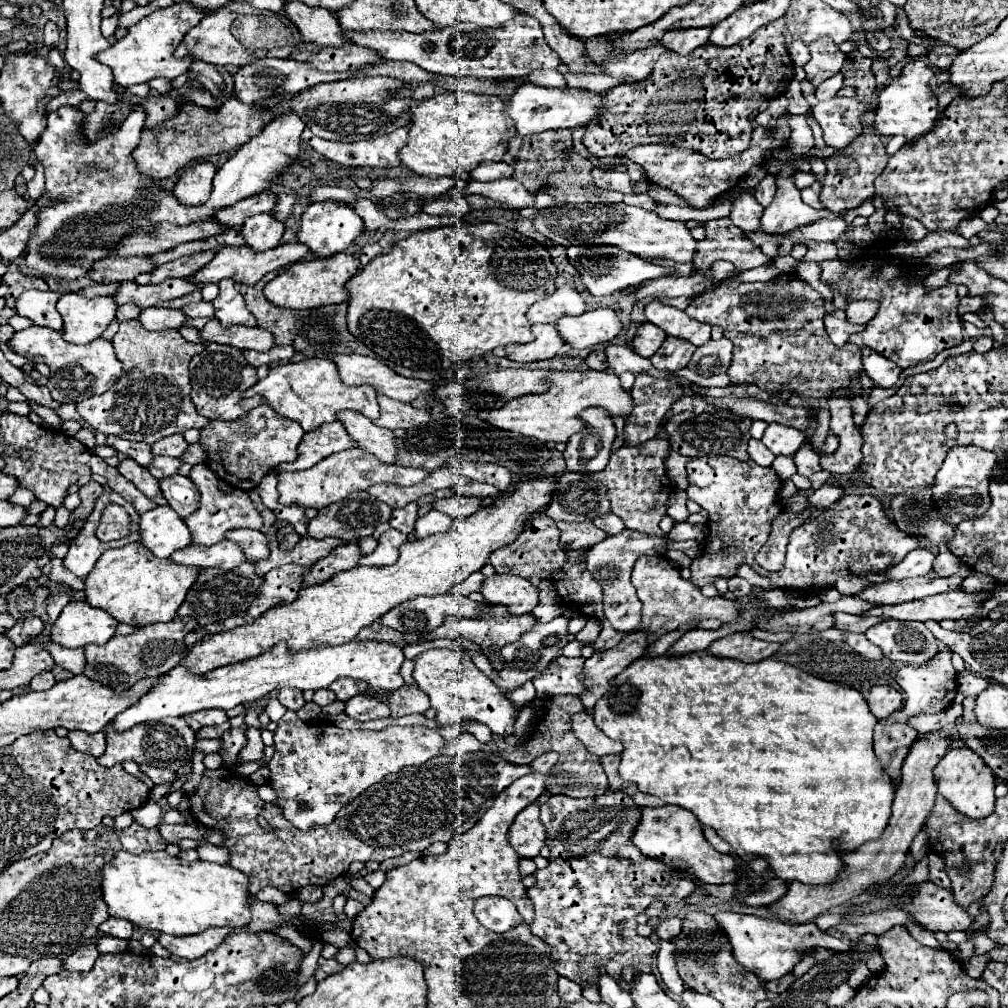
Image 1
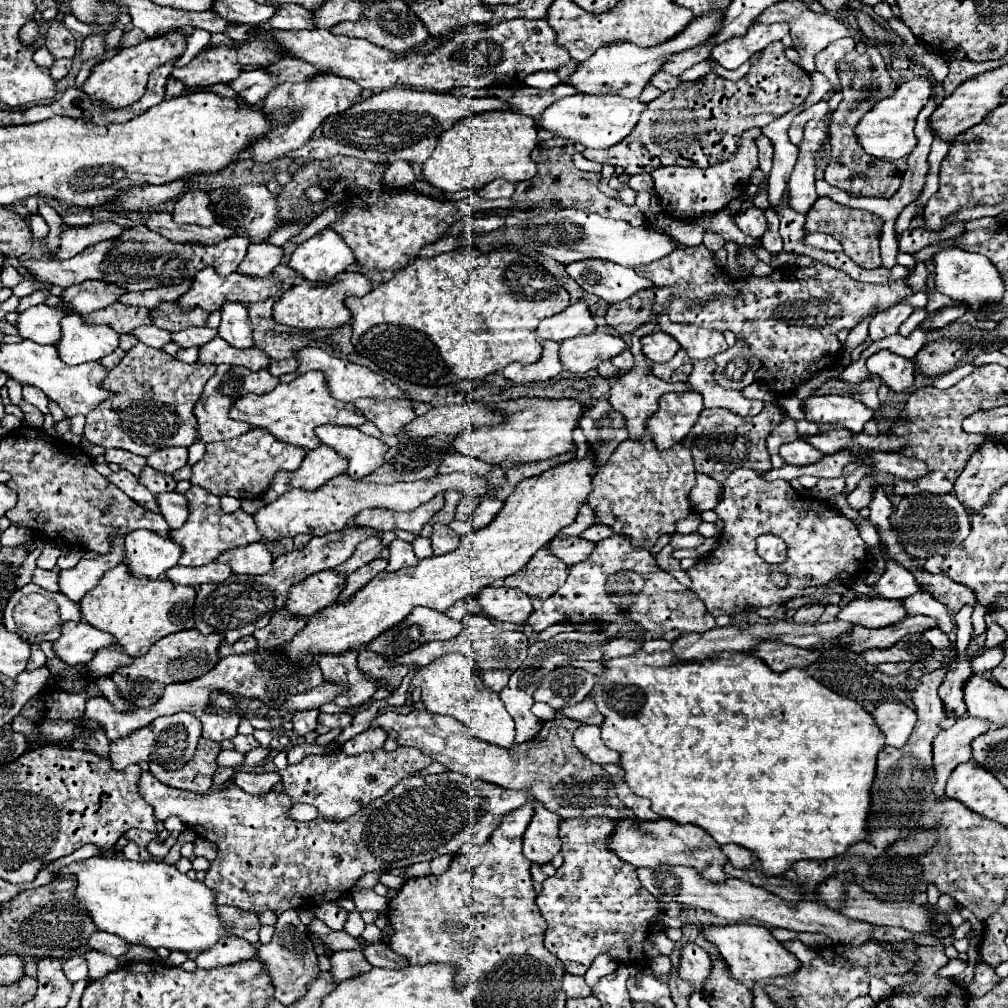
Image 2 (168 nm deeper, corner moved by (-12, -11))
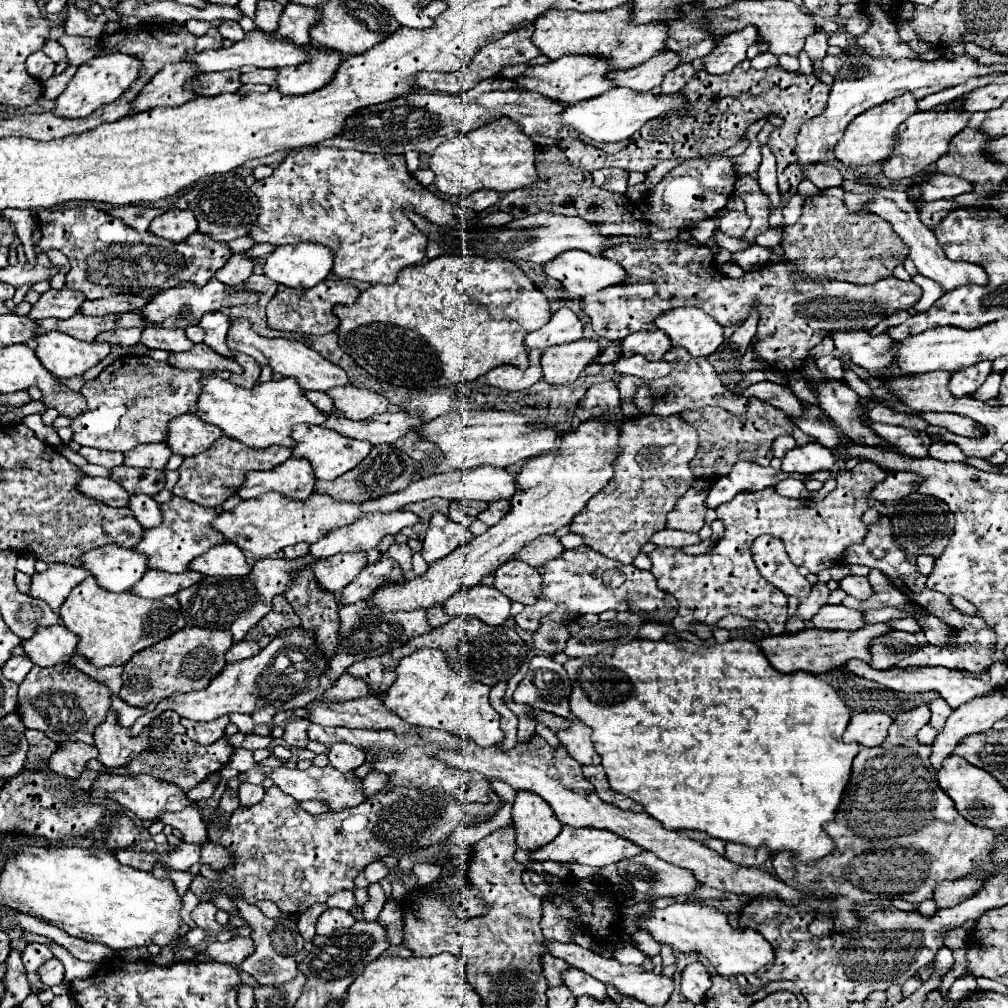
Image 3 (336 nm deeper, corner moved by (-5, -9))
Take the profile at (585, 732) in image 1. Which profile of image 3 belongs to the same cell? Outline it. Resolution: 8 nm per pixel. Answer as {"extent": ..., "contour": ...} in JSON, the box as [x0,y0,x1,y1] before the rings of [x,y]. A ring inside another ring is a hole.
{"extent":[556,722,602,764],"contour":[[[574,722],[570,728],[558,730],[556,734],[574,760],[578,760],[580,764],[600,764],[602,758],[590,740],[592,730],[586,724]]]}

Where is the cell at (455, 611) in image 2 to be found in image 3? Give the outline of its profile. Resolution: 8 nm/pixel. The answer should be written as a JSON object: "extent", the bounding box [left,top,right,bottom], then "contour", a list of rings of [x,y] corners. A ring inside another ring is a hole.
{"extent":[428,606,450,628],"contour":[[[432,606],[428,610],[428,622],[434,624],[434,628],[444,626],[446,622],[450,622],[450,616],[444,612],[444,606]]]}

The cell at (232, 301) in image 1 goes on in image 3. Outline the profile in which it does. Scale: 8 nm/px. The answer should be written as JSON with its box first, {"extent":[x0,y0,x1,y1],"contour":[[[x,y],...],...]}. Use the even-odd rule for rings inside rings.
{"extent":[200,312,232,356],"contour":[[[208,312],[202,316],[200,326],[206,330],[204,344],[208,344],[214,352],[222,356],[230,356],[232,350],[226,344],[226,334],[230,330],[230,318],[222,312]]]}

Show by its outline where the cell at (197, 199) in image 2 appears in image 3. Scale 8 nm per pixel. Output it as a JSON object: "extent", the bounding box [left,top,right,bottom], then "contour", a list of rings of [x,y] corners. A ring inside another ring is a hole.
{"extent":[150,208,198,242],"contour":[[[168,208],[160,216],[156,216],[150,224],[150,232],[156,236],[162,236],[172,242],[186,240],[192,232],[198,230],[198,222],[192,214],[192,210],[178,210],[178,208]]]}

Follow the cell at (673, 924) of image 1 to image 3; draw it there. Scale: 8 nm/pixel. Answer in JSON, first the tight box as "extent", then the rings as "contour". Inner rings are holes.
{"extent":[680,962,712,1004],"contour":[[[694,962],[688,964],[682,970],[682,978],[680,978],[680,992],[694,1004],[700,1004],[704,1000],[704,992],[712,986],[710,982],[710,974],[706,970],[706,966],[702,962]]]}

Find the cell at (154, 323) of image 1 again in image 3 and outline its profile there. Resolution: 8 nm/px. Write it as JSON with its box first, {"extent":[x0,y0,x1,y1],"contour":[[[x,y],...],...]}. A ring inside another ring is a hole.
{"extent":[96,328,144,346],"contour":[[[128,328],[128,330],[108,330],[102,332],[96,340],[104,340],[104,342],[114,342],[114,344],[122,344],[122,346],[136,346],[140,344],[140,336],[142,336],[144,328]]]}

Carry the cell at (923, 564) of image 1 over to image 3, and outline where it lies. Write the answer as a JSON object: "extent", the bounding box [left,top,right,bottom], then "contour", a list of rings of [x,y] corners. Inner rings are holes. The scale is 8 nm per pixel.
{"extent":[840,576,874,600],"contour":[[[846,576],[840,580],[840,588],[858,600],[868,600],[874,594],[866,576]]]}

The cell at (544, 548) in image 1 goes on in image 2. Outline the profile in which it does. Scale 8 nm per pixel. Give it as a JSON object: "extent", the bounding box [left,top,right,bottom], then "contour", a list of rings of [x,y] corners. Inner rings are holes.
{"extent":[505,546,567,600],"contour":[[[549,546],[537,550],[527,566],[505,578],[507,588],[517,588],[529,598],[547,600],[567,580],[567,566],[549,552]]]}

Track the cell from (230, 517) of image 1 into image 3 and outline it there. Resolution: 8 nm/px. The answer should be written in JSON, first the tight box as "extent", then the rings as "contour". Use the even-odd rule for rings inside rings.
{"extent":[134,496,226,572],"contour":[[[174,496],[168,504],[162,504],[162,514],[164,514],[164,522],[156,528],[146,530],[144,540],[138,546],[134,546],[136,550],[148,556],[148,568],[156,568],[164,572],[184,572],[188,570],[188,564],[196,556],[204,554],[216,544],[226,542],[224,534],[212,526],[212,520],[218,518],[218,512],[214,508],[204,508],[196,502]]]}

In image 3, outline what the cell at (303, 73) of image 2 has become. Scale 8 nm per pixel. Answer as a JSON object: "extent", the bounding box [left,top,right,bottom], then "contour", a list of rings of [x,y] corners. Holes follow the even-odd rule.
{"extent":[240,68,278,86],"contour":[[[258,68],[258,70],[252,70],[248,74],[242,74],[240,80],[242,84],[248,84],[248,82],[254,82],[254,84],[268,84],[268,86],[274,86],[274,80],[278,76],[278,70],[276,68]]]}

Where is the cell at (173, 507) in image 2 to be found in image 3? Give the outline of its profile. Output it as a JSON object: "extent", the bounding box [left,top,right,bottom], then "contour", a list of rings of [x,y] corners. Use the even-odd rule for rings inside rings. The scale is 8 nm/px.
{"extent":[130,494,162,528],"contour":[[[146,494],[132,496],[130,510],[134,512],[136,520],[140,520],[140,524],[144,524],[144,528],[154,528],[154,526],[162,524],[160,504],[152,496],[146,496]]]}

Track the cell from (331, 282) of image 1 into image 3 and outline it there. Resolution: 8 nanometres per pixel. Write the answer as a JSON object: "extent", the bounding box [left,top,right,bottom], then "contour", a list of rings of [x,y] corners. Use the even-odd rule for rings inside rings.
{"extent":[266,278,360,334],"contour":[[[342,278],[322,280],[320,284],[308,290],[284,288],[276,292],[276,296],[268,302],[268,308],[266,308],[268,326],[274,330],[288,330],[288,332],[298,332],[298,334],[328,334],[328,332],[334,332],[340,324],[332,308],[336,304],[352,304],[356,302],[358,296],[360,296],[360,290],[350,280],[342,280]]]}

